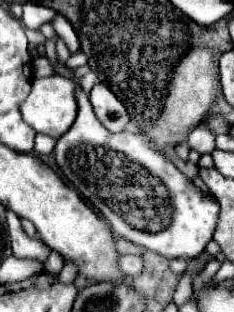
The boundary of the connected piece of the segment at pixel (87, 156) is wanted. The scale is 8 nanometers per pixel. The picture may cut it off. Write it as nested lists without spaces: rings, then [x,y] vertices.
[[[61,61],[53,63],[53,69],[57,75],[75,81],[75,97],[79,105],[75,123],[57,141],[53,151],[55,163],[63,175],[109,221],[115,237],[123,237],[167,259],[199,257],[213,239],[217,227],[217,199],[189,181],[171,159],[151,149],[143,135],[127,131],[109,133],[95,117],[89,97],[75,73]]]

